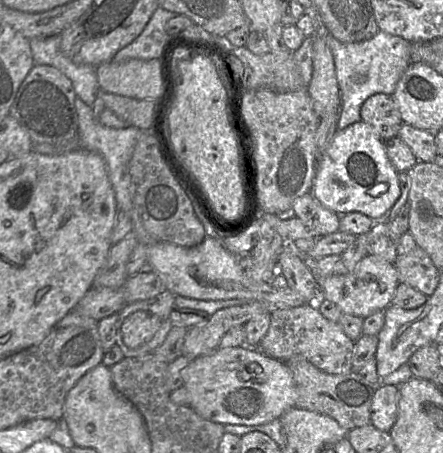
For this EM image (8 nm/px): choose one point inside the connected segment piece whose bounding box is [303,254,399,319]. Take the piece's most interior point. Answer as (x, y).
(370, 287)

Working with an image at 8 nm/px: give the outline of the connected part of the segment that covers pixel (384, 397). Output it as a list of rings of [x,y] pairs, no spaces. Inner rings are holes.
[[[383,385],[376,389],[371,404],[371,425],[390,432],[397,419],[398,387]]]

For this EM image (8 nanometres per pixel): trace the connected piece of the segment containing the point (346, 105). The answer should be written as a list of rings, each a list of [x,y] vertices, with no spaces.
[[[380,30],[371,39],[355,43],[342,43],[328,33],[327,43],[332,52],[341,92],[337,130],[342,130],[361,121],[361,106],[370,96],[393,94],[399,79],[410,65],[412,44],[401,37]]]

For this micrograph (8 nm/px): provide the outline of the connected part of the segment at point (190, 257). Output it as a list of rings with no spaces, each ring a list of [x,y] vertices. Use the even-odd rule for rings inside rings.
[[[205,236],[203,241],[195,246],[182,247],[167,242],[147,244],[148,263],[166,290],[174,295],[198,300],[227,300],[227,299],[248,299],[262,302],[268,308],[268,312],[275,309],[287,307],[299,307],[306,304],[306,300],[289,287],[277,289],[267,282],[257,282],[247,277],[238,264],[238,257],[230,253],[220,242],[211,237]]]

